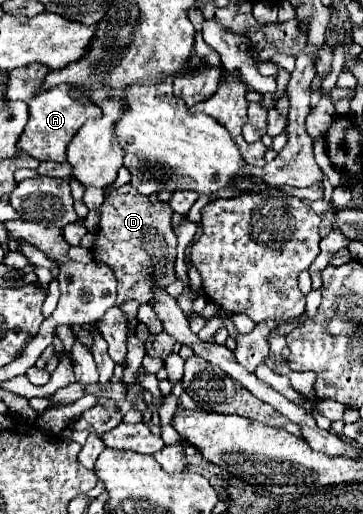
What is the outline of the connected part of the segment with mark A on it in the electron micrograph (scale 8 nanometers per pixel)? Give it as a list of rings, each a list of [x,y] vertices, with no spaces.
[[[59,85],[55,89],[37,93],[29,101],[29,123],[19,139],[19,151],[29,153],[37,161],[65,161],[65,149],[71,143],[73,135],[83,127],[87,119],[99,119],[101,109],[97,105],[81,105],[81,101],[73,101],[69,97],[69,85]]]

